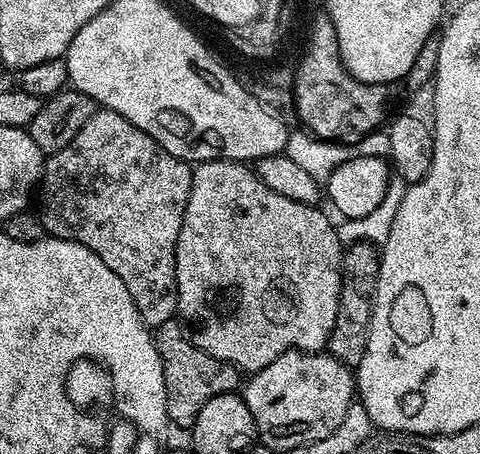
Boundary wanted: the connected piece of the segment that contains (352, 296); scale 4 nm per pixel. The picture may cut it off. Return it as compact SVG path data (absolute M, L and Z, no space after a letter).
M357 241L344 250L341 259L341 294L339 295L339 311L335 315L335 327L329 336L327 352L329 356L342 361L344 365L355 367L363 359L369 324L373 318L373 295L377 292L377 276L381 258L378 246L367 241Z

